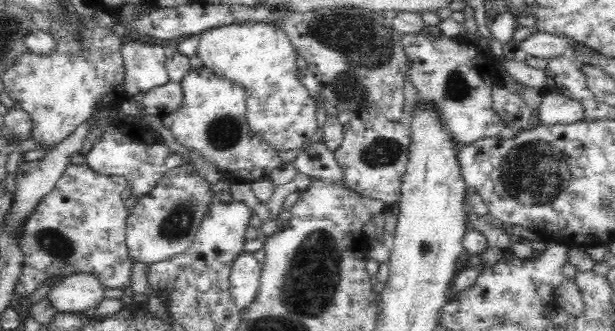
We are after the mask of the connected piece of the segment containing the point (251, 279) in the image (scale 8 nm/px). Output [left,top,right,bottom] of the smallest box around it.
[229,251,260,310]

